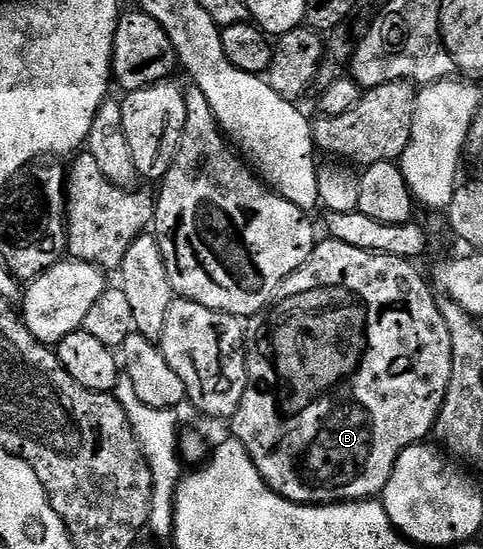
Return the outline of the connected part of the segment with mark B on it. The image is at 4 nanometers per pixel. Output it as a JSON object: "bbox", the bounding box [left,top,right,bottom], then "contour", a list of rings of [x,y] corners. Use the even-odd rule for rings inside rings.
{"bbox":[230,237,452,505],"contour":[[[324,237],[317,242],[306,265],[302,265],[279,287],[267,308],[247,320],[248,380],[246,393],[242,393],[242,401],[230,420],[231,434],[248,450],[268,488],[277,491],[283,499],[309,505],[375,500],[383,496],[390,473],[394,473],[394,465],[401,453],[410,445],[425,442],[433,434],[446,389],[450,385],[452,342],[441,304],[436,304],[432,296],[433,288],[430,283],[428,288],[427,281],[420,276],[416,266],[410,259],[381,255],[379,251],[354,249],[354,245]]]}

